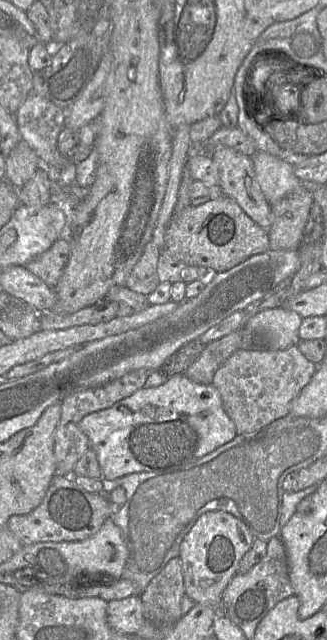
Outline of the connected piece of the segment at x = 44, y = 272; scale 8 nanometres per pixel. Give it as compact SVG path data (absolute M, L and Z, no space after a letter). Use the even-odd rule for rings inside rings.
M67 236L60 237L49 249L27 263L25 268L54 288L68 262L70 250Z

